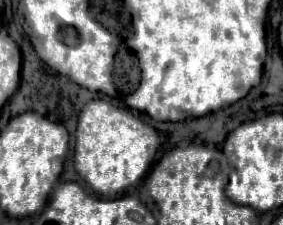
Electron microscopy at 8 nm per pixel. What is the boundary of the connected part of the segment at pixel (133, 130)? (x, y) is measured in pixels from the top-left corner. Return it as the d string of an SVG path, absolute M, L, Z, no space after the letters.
M107 98L94 99L84 105L76 127L74 167L96 193L110 197L140 181L150 169L156 149L156 129L134 117L129 108L114 105Z

